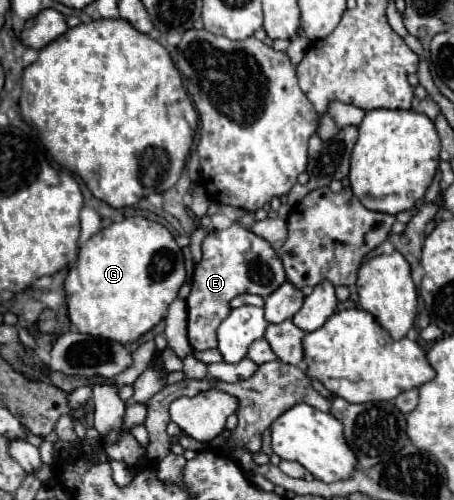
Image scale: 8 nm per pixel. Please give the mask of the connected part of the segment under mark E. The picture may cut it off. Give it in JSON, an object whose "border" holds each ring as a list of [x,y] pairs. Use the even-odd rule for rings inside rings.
{"border":[[[234,223],[228,229],[212,231],[206,235],[202,243],[202,261],[194,271],[192,291],[186,299],[188,303],[188,341],[192,349],[214,349],[216,345],[216,329],[222,319],[230,313],[230,299],[252,293],[260,297],[268,297],[286,281],[286,273],[282,261],[274,253],[274,249],[260,237],[256,237],[250,229],[244,229],[240,223]]]}

